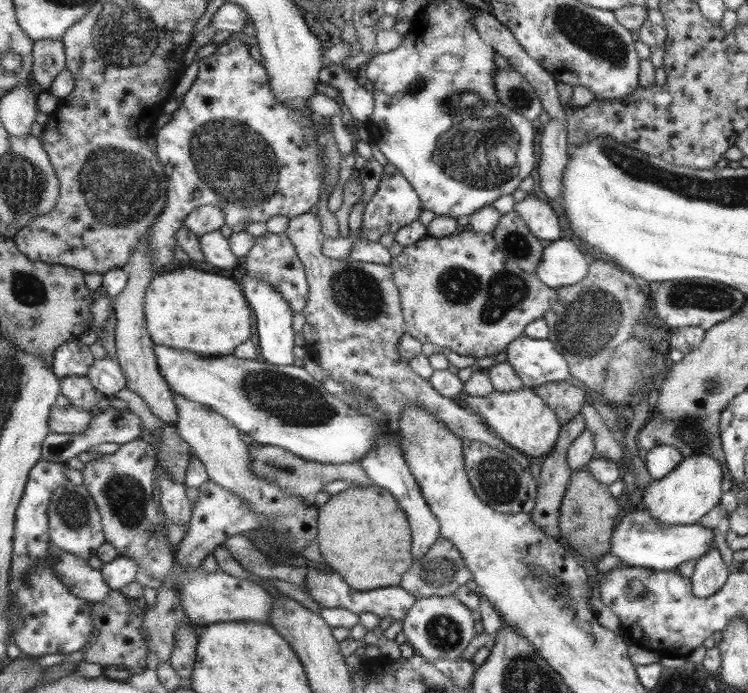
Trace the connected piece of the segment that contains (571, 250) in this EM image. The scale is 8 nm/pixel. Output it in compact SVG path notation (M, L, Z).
M559 238L542 250L535 275L545 286L553 289L568 287L584 280L588 273L590 264L587 264L585 256L569 240Z

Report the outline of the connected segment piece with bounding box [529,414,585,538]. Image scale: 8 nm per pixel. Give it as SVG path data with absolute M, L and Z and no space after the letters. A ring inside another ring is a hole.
M579 414L573 421L568 424L562 424L560 430L560 438L557 438L556 446L550 453L542 459L540 462L540 473L537 478L537 500L536 504L529 512L529 516L532 522L536 523L549 538L558 538L560 532L558 529L558 516L560 509L560 502L566 491L568 482L570 481L571 472L567 468L565 461L565 454L567 454L567 448L569 448L571 442L584 431L583 417Z

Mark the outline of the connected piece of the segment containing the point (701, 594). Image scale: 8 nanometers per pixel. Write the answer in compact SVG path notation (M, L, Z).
M715 547L698 558L689 578L692 594L697 598L712 597L726 584L729 571Z

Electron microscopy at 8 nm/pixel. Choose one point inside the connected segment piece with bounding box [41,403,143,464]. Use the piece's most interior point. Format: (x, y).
(117, 425)

